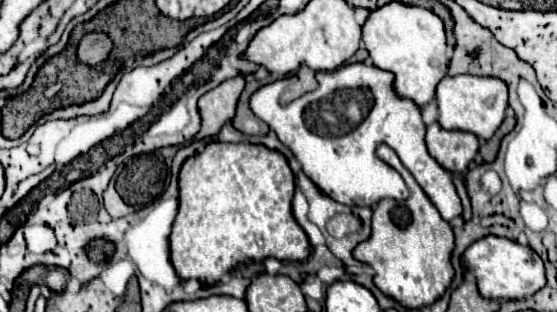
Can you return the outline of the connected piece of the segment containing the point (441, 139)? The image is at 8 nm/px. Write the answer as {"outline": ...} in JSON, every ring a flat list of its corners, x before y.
{"outline":[[438,122,428,126,426,144,430,156,450,172,466,172,478,152,478,138,472,132,444,130]]}

